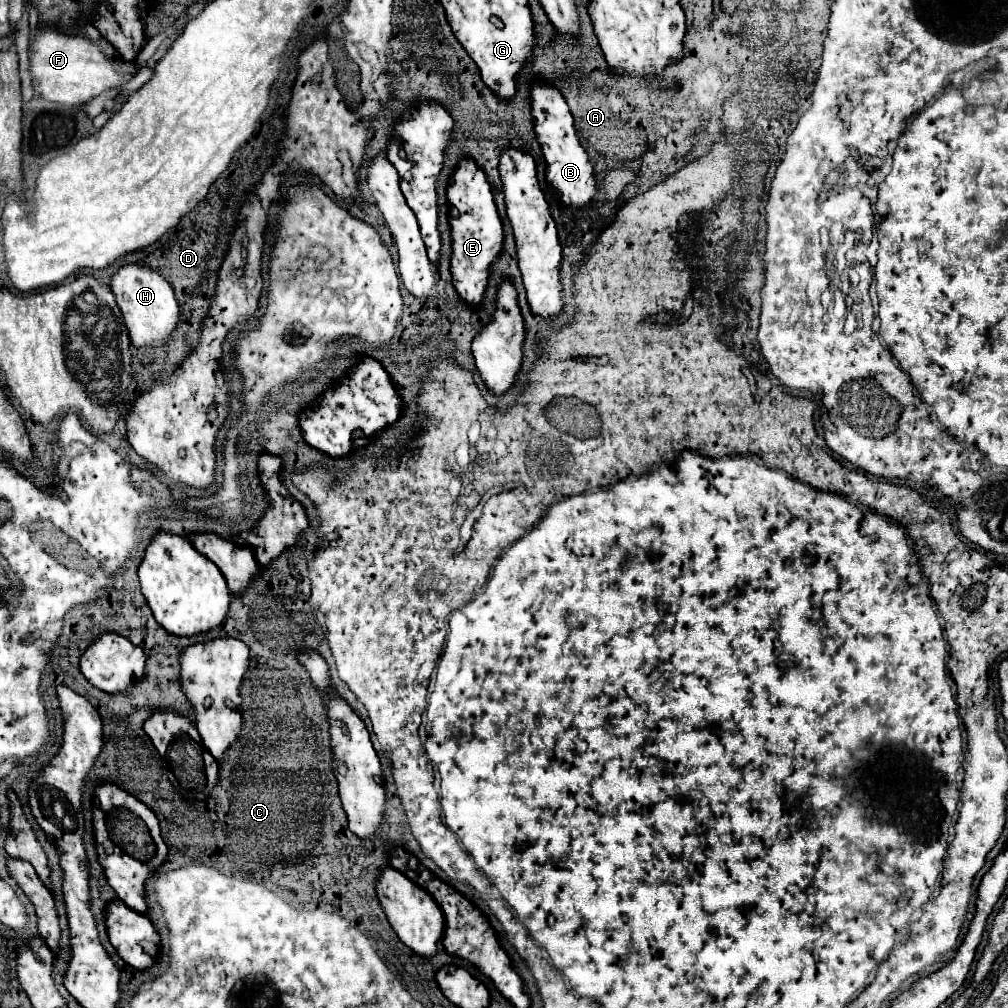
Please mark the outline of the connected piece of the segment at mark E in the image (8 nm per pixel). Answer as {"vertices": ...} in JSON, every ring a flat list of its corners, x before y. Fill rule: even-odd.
{"vertices":[[463,157,457,169,447,179,447,201,449,201,449,227,451,227,451,277,457,293,471,305,479,307,491,263,501,255,503,247,503,227,493,201,491,185,485,173,477,167,471,157],[485,213,491,213,485,219]]}

